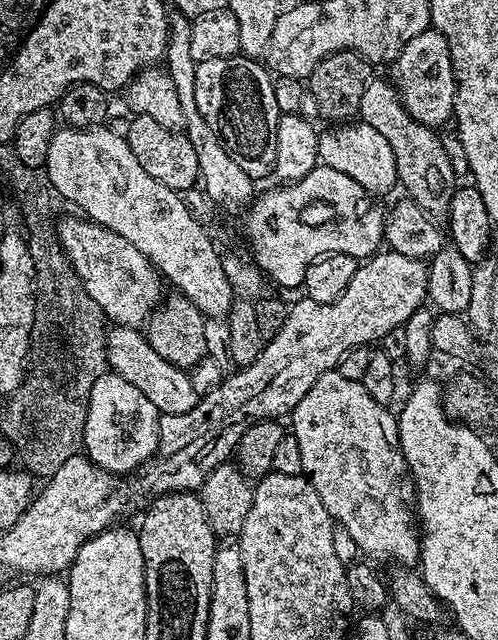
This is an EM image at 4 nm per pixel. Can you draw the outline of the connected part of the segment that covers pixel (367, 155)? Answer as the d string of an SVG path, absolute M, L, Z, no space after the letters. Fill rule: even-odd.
M348 120L327 127L326 130L321 129L318 136L318 158L323 165L351 176L372 196L386 194L397 187L396 160L386 136L361 120Z

